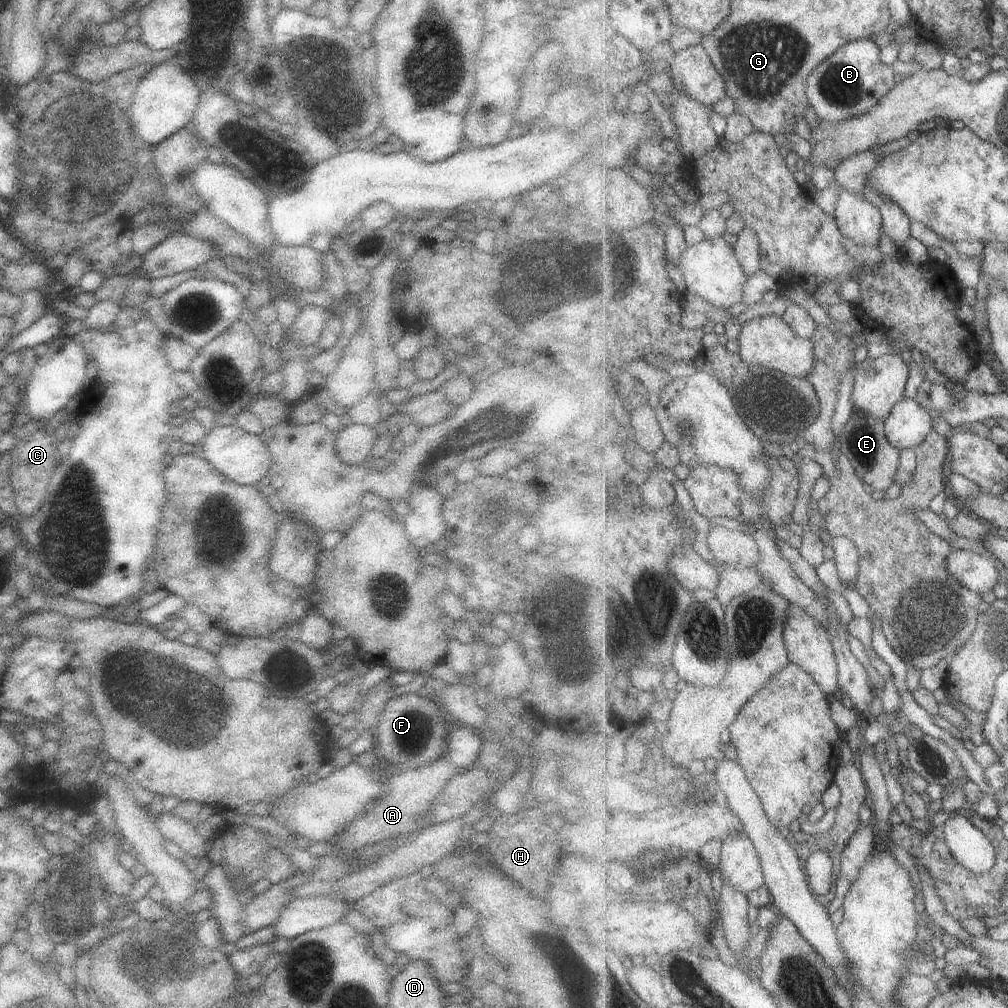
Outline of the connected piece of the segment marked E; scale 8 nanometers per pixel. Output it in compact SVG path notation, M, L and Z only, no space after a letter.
M853 408L850 418L837 437L836 446L838 451L844 453L851 460L857 475L865 485L869 485L871 491L884 491L895 484L894 478L900 466L902 450L892 446L888 440L885 420Z

